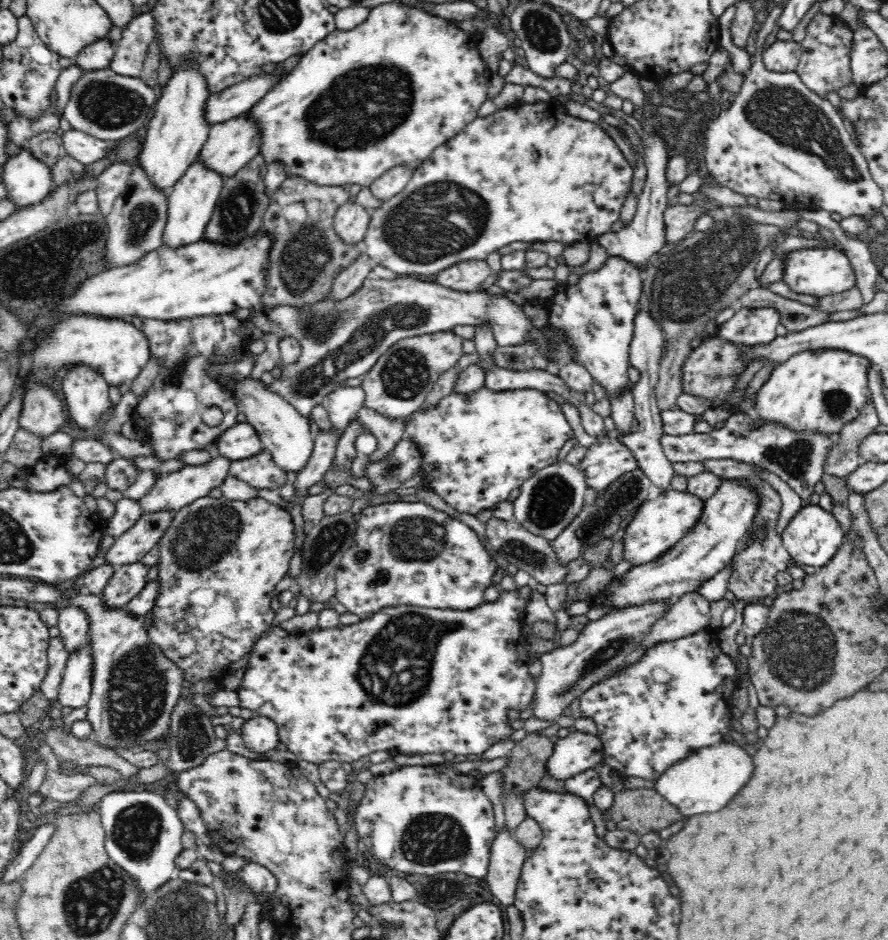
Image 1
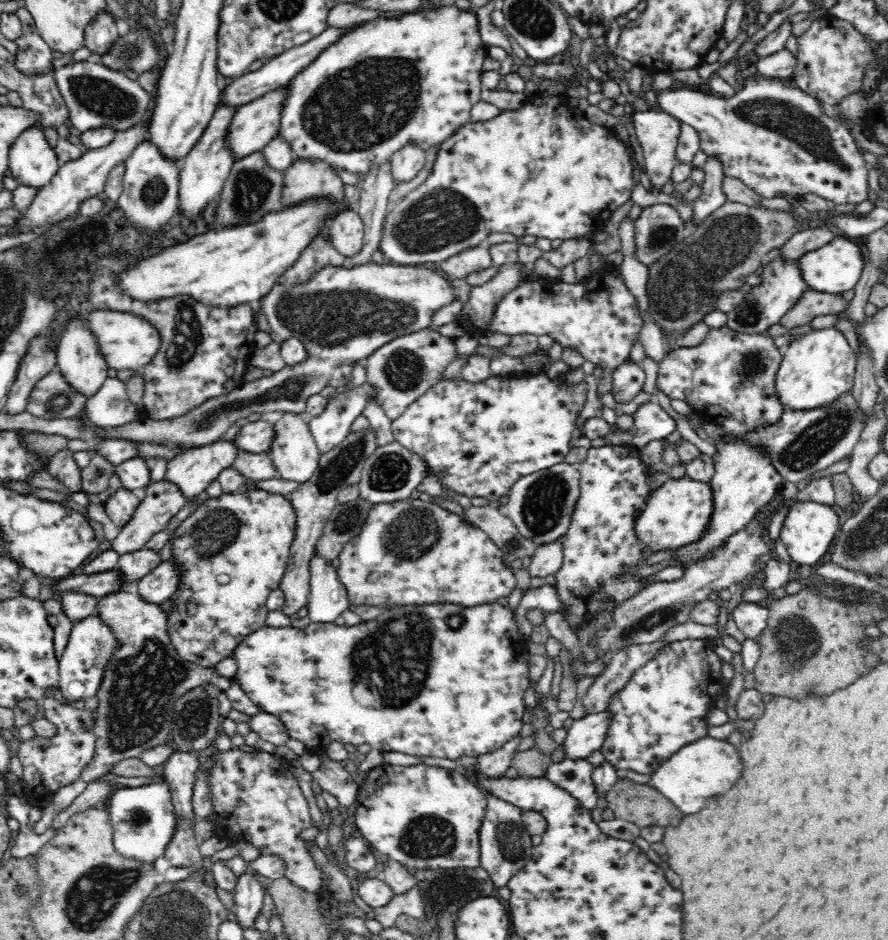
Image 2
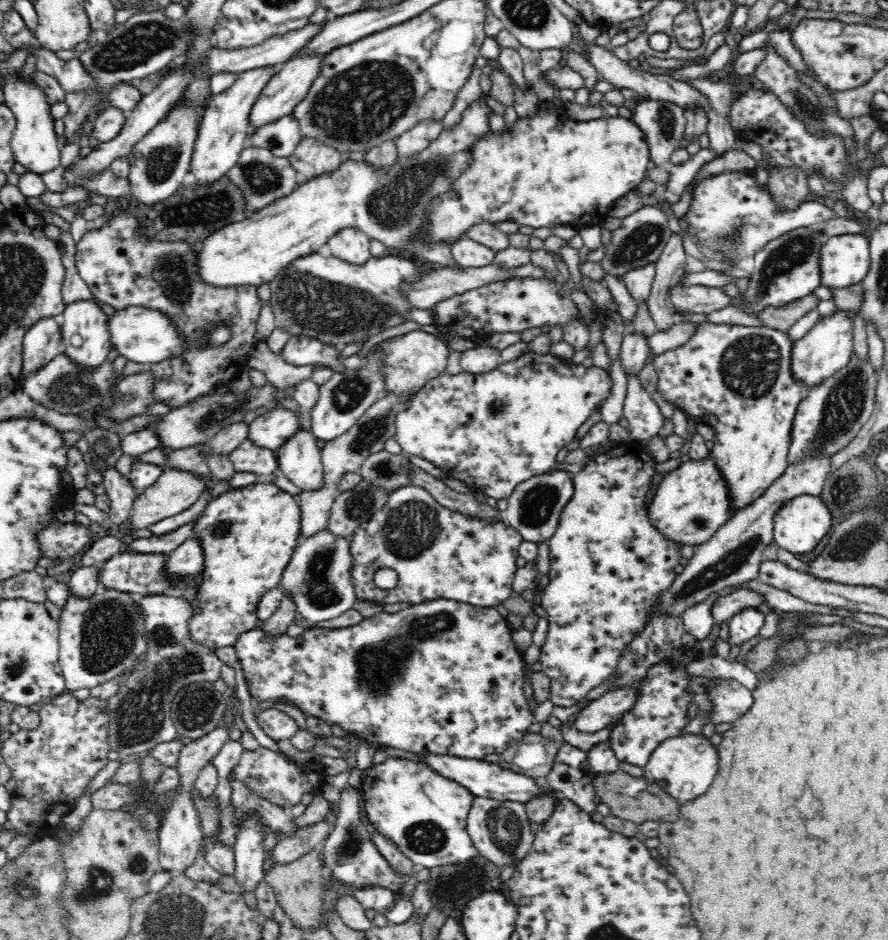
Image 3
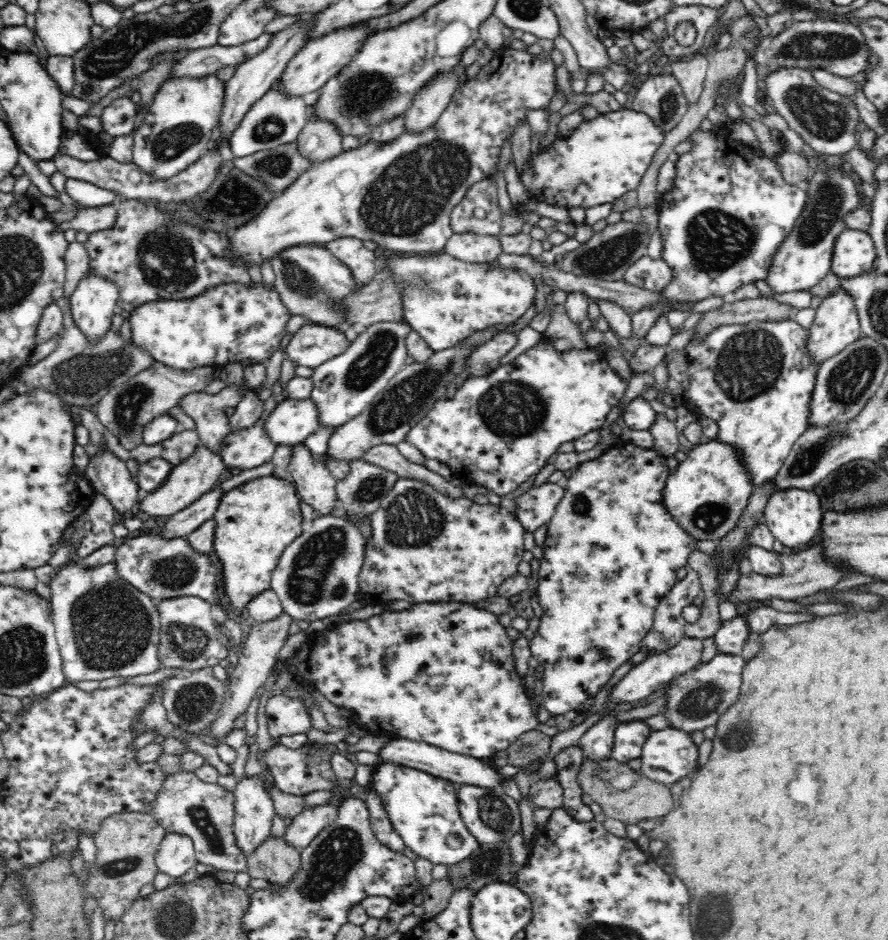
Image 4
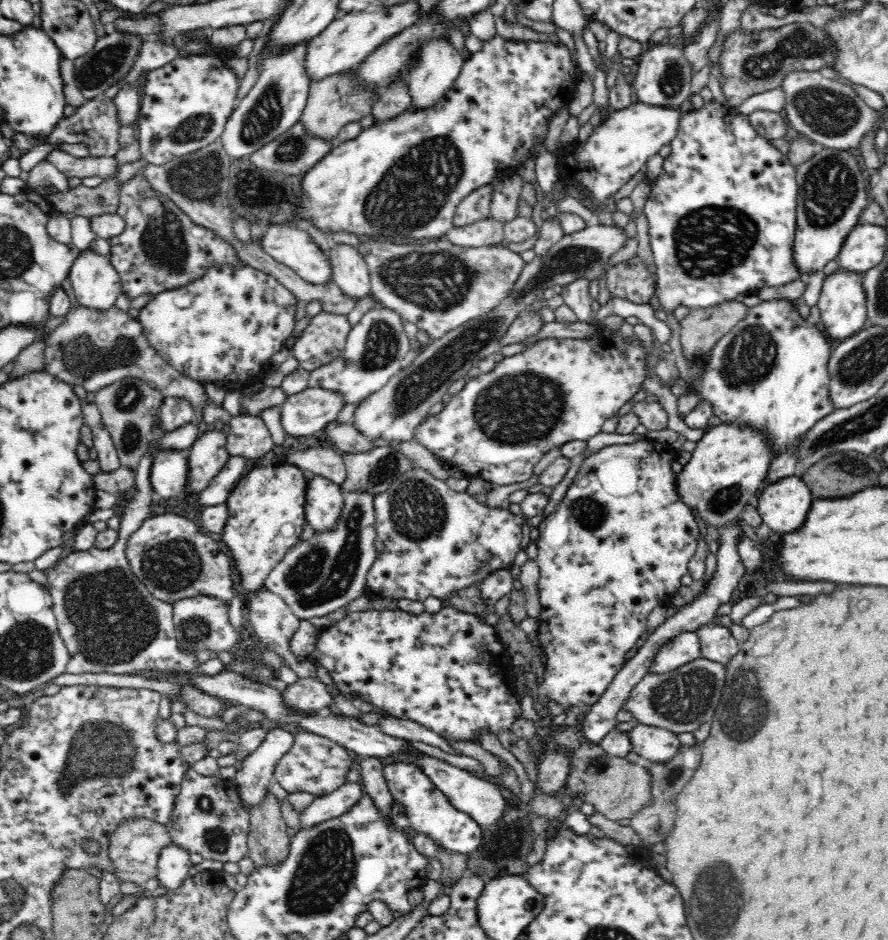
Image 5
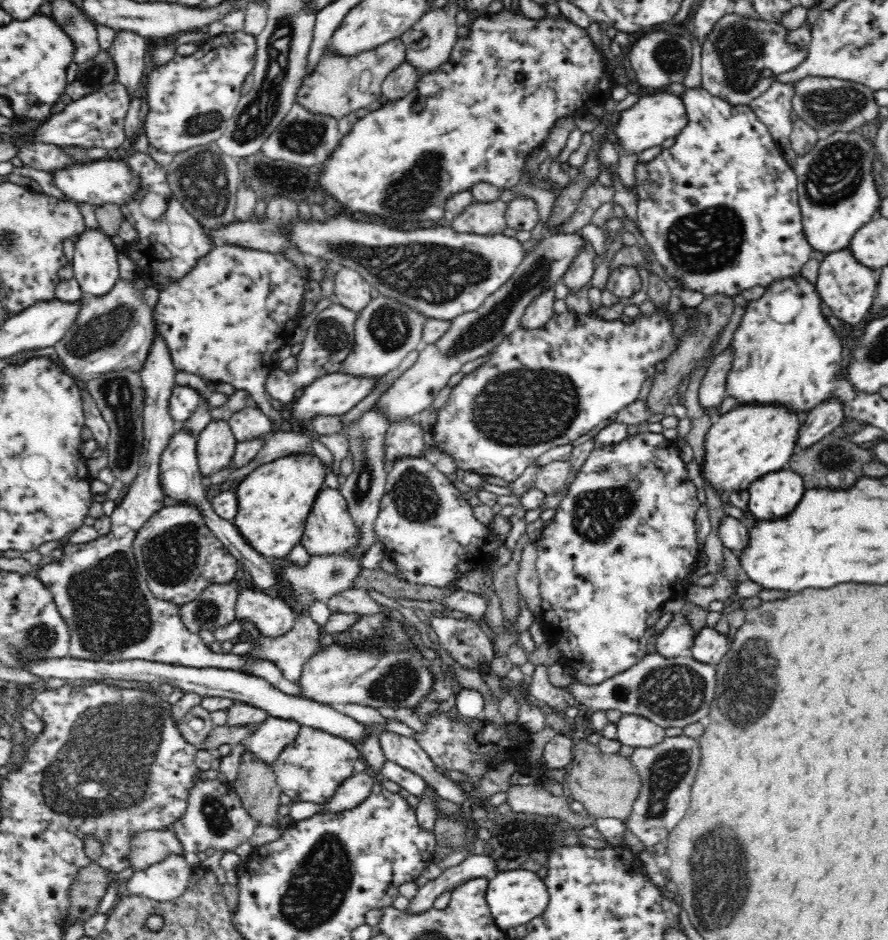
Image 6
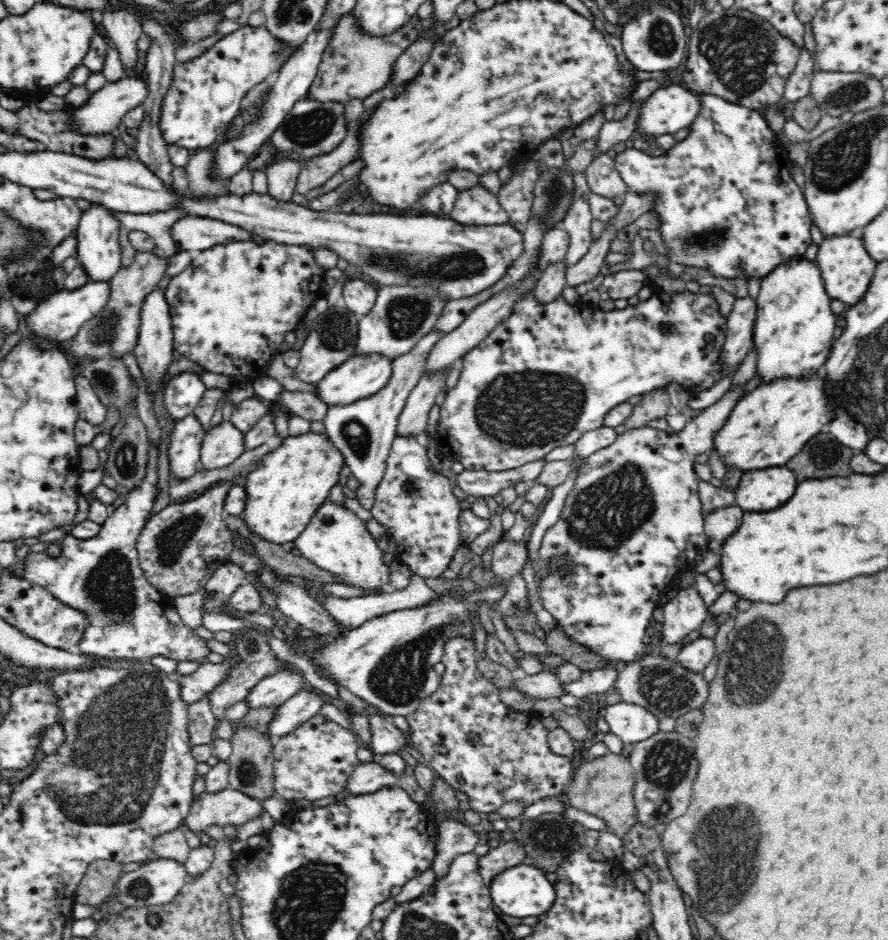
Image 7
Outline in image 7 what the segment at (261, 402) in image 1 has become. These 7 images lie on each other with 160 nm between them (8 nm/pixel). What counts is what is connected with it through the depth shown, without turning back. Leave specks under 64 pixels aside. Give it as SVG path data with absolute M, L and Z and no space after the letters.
M326 500L324 504L320 505L320 508L316 510L314 516L306 525L303 533L296 538L295 546L300 550L302 557L306 557L321 569L339 576L348 586L360 586L360 588L366 588L366 590L376 590L376 588L389 589L389 558L383 552L384 545L372 537L372 534L366 529L366 525L356 513L342 506L342 504Z

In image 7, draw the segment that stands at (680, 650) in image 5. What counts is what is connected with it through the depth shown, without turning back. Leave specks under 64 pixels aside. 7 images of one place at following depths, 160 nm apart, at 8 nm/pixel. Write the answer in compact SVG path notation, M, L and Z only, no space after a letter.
M695 586L677 590L674 598L664 605L662 630L659 634L664 644L683 642L692 630L699 629L710 618L709 609Z

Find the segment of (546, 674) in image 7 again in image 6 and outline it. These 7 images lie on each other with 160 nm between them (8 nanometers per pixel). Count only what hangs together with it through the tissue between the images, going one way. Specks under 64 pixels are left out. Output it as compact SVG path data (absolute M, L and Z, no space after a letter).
M648 653L628 670L616 674L598 686L571 684L564 690L576 701L595 711L618 710L622 715L648 718L662 729L684 729L701 722L710 713L712 698L718 686L716 665L700 662L693 656L664 658Z

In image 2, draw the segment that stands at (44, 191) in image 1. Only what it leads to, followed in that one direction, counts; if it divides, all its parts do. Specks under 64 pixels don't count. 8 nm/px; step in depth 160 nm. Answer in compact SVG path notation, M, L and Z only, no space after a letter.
M28 127L9 150L8 168L18 185L40 190L59 169L58 158L40 127Z

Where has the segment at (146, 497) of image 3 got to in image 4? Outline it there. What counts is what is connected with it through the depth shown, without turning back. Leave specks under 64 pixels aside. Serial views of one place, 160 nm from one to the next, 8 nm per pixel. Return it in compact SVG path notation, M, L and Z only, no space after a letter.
M200 445L199 449L187 461L172 467L168 478L165 478L165 482L146 498L139 501L139 507L150 517L171 517L173 514L187 509L201 496L212 492L220 482L222 472L226 470L227 466L220 455L216 455L210 449Z

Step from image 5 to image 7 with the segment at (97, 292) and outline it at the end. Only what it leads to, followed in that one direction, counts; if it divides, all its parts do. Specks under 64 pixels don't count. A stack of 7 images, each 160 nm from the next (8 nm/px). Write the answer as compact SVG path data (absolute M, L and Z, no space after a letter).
M93 204L90 210L83 212L76 232L78 240L77 261L89 282L110 282L122 268L119 231L121 224L106 207Z

